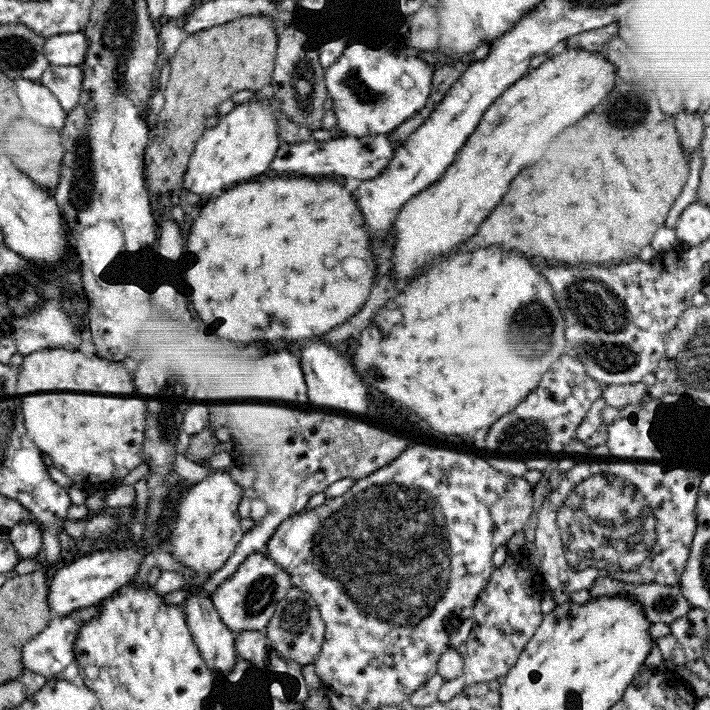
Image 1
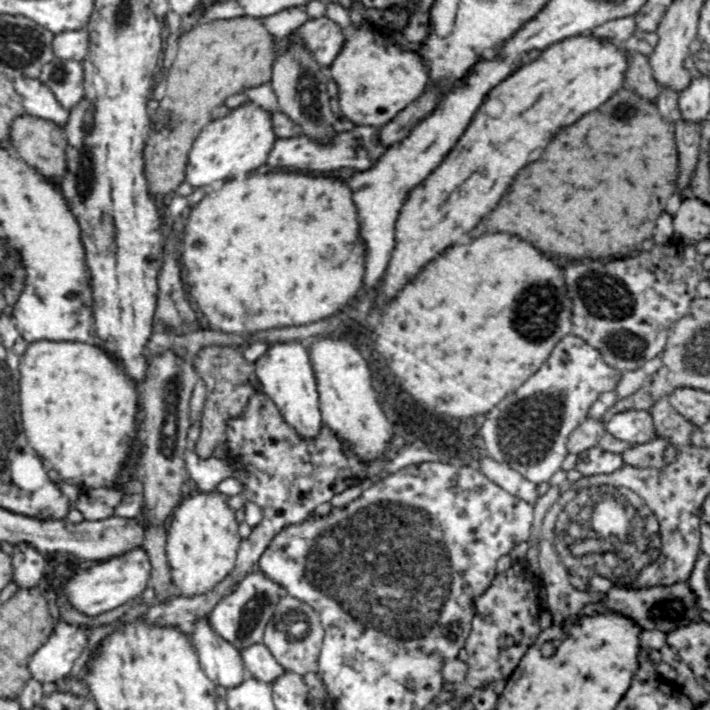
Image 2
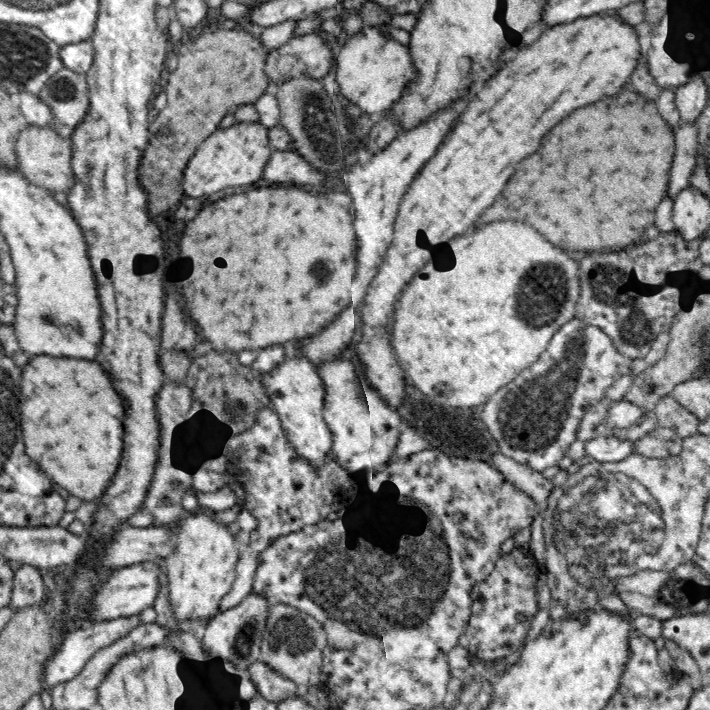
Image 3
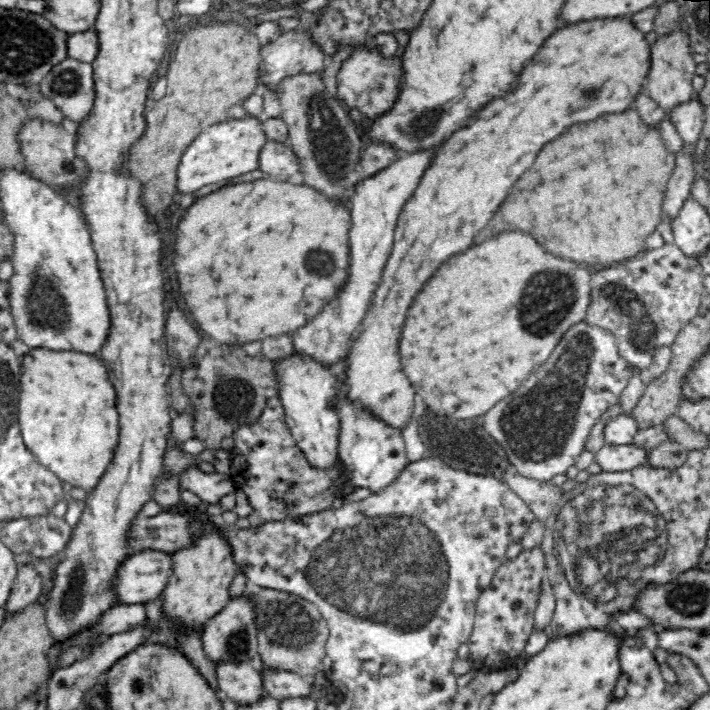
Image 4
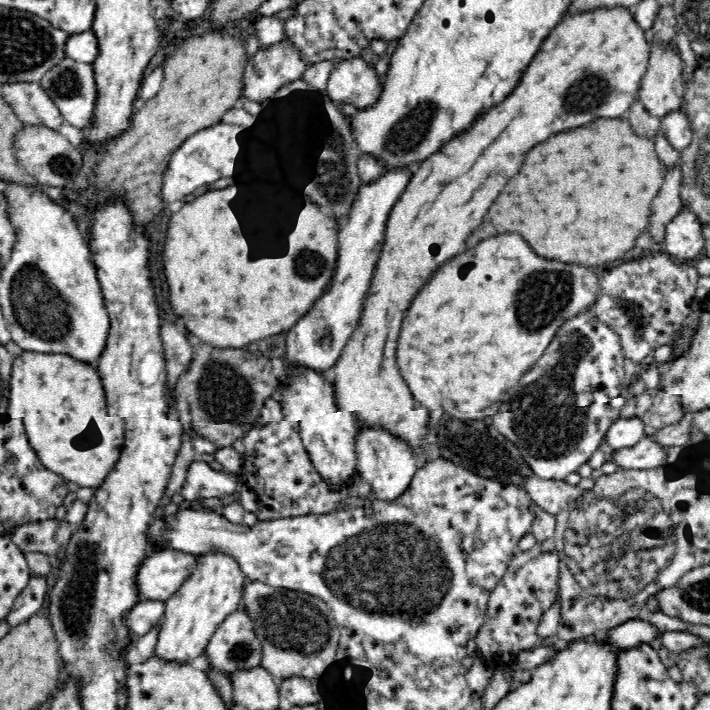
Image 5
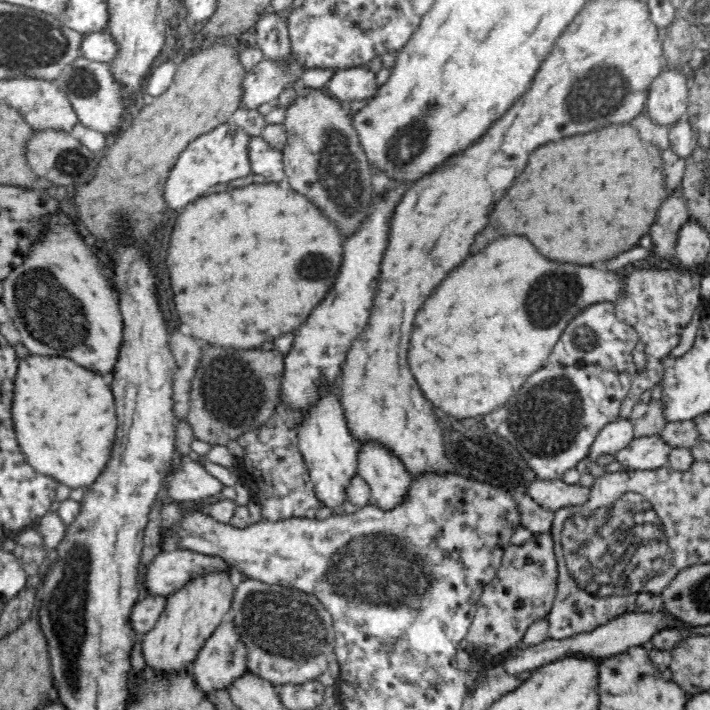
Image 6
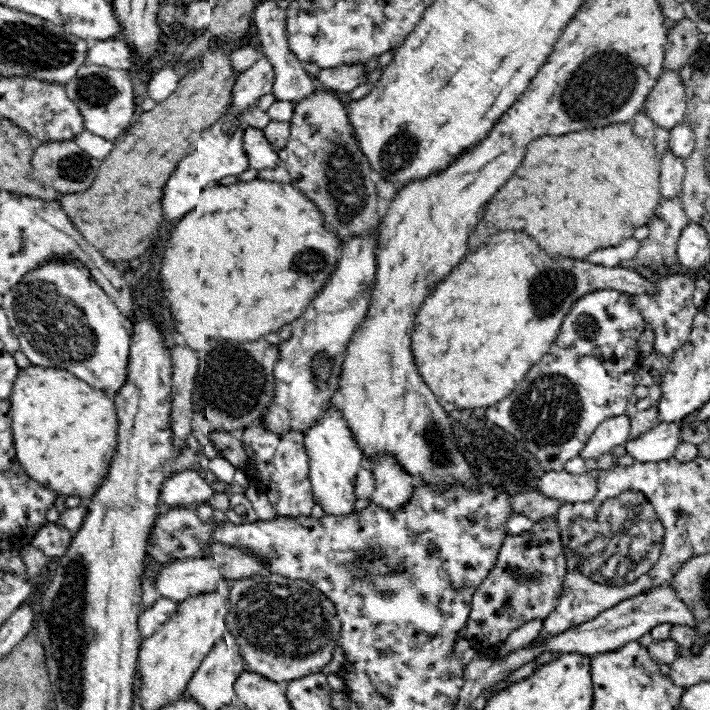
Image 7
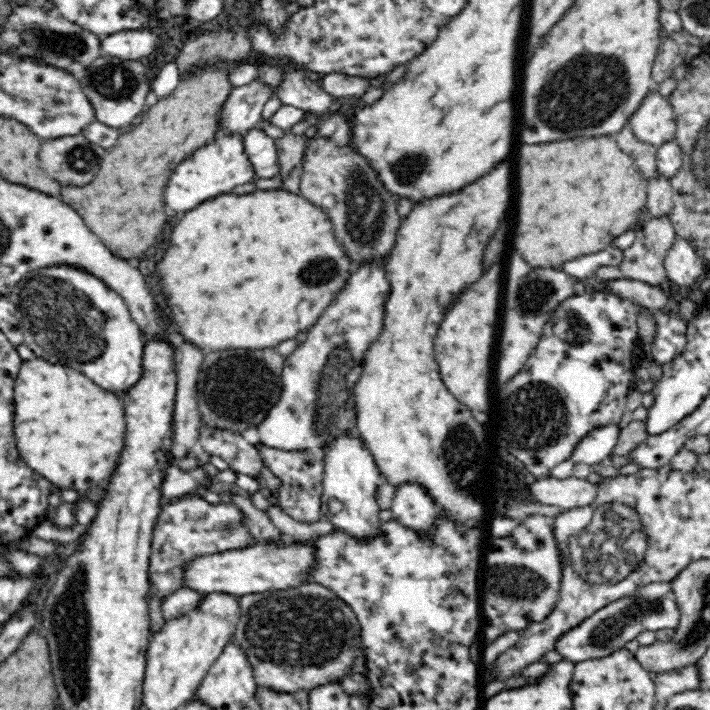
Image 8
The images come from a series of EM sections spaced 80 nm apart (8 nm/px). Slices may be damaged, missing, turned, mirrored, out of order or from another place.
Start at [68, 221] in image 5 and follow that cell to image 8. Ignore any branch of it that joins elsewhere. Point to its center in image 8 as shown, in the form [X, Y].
[69, 317]

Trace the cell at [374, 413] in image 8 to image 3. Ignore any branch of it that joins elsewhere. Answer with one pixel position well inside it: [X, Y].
[570, 67]

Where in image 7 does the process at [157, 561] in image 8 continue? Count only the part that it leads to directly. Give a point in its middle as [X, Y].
[179, 535]

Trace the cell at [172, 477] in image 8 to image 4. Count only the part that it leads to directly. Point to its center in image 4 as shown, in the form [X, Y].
[211, 488]

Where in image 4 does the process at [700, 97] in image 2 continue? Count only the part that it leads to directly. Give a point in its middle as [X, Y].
[688, 119]

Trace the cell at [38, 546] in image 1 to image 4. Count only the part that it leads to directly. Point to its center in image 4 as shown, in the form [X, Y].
[28, 589]

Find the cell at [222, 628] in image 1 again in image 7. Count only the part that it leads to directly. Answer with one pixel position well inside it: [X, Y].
[265, 697]

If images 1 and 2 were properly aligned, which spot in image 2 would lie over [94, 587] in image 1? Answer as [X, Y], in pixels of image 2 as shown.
[93, 597]

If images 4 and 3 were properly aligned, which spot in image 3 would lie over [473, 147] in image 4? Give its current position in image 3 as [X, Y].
[472, 136]

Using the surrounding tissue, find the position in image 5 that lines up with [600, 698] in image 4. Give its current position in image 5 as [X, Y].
[608, 698]

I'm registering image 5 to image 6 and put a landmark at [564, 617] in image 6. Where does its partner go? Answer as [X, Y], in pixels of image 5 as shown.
[572, 617]

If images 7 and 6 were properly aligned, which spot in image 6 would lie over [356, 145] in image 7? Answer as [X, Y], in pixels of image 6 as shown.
[356, 153]

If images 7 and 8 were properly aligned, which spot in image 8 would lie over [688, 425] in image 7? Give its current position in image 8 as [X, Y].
[681, 433]

